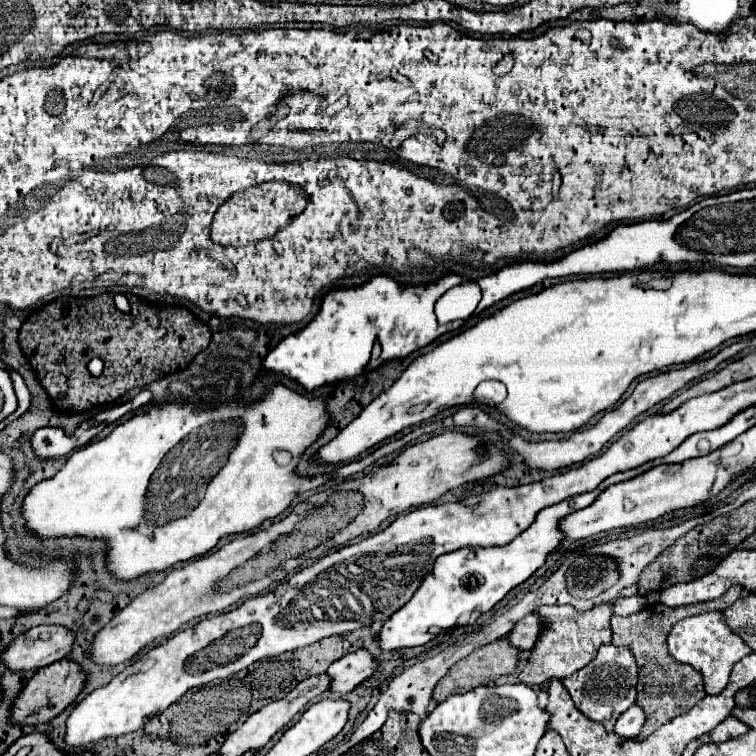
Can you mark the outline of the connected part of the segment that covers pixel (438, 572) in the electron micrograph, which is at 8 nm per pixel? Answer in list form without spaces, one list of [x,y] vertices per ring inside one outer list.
[[[651,461],[649,465],[641,465],[637,469],[629,469],[623,473],[615,473],[613,477],[607,477],[601,481],[601,485],[589,493],[581,493],[577,497],[569,497],[553,507],[541,509],[537,513],[533,525],[519,533],[513,541],[501,547],[489,547],[489,549],[459,549],[447,555],[441,555],[435,561],[433,571],[425,577],[419,591],[411,597],[409,603],[405,603],[391,619],[387,619],[377,635],[379,649],[381,651],[395,651],[405,647],[419,647],[427,641],[435,639],[441,631],[459,627],[459,625],[473,625],[477,617],[485,611],[489,611],[495,603],[499,603],[513,587],[527,581],[547,559],[547,555],[561,543],[561,533],[557,529],[557,521],[577,509],[585,509],[591,505],[601,491],[605,491],[607,485],[633,479],[651,467],[659,465],[661,461]]]

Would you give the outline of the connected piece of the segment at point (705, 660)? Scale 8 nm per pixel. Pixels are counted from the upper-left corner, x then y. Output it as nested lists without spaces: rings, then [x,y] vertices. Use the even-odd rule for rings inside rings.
[[[721,611],[717,613],[705,613],[705,615],[693,615],[687,619],[681,619],[679,623],[673,625],[669,637],[667,637],[669,653],[673,655],[675,661],[687,663],[693,669],[697,669],[703,675],[705,681],[705,691],[709,695],[721,693],[727,683],[731,669],[737,661],[741,661],[745,655],[751,653],[751,647],[745,645],[741,637],[737,637],[725,623],[725,615]]]

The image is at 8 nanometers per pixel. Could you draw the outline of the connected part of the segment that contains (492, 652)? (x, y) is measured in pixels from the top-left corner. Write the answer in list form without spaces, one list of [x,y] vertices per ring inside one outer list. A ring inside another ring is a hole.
[[[501,637],[501,639],[493,641],[493,643],[477,649],[477,653],[471,653],[469,657],[461,659],[457,665],[453,665],[453,669],[449,669],[449,673],[437,683],[437,689],[433,691],[433,697],[437,697],[437,701],[445,701],[453,693],[465,693],[465,691],[469,691],[473,687],[495,681],[499,675],[511,675],[517,669],[519,653],[521,651],[517,647],[513,647],[507,637]]]

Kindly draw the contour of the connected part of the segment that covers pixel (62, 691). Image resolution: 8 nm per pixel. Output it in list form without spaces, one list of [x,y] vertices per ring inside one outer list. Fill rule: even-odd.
[[[63,659],[57,663],[51,663],[47,667],[41,667],[31,681],[19,691],[15,703],[11,705],[11,725],[39,725],[39,723],[49,723],[55,719],[69,703],[75,701],[79,691],[83,689],[85,683],[85,673],[79,669],[77,663]]]

